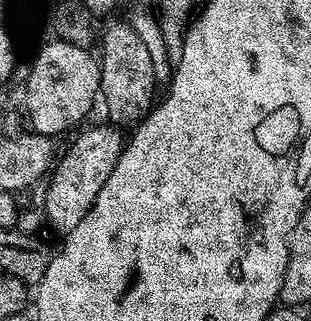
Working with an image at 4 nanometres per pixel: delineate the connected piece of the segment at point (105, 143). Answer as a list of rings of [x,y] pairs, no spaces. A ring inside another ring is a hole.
[[[116,125],[103,126],[85,126],[79,132],[81,135],[65,151],[63,148],[62,154],[56,159],[47,176],[44,215],[48,218],[49,225],[57,231],[57,236],[69,235],[78,225],[78,221],[82,221],[82,217],[90,213],[98,192],[102,189],[102,185],[106,185],[106,177],[114,173],[114,165],[118,165],[118,157],[122,157],[126,139],[123,134],[120,136],[121,128]]]

